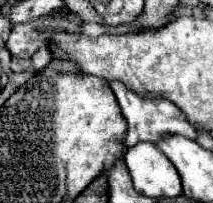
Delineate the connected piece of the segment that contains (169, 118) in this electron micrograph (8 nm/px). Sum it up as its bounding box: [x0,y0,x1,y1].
[109,80,197,148]

